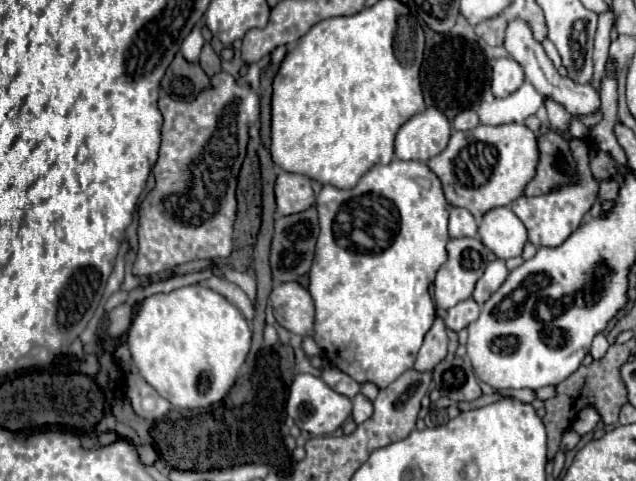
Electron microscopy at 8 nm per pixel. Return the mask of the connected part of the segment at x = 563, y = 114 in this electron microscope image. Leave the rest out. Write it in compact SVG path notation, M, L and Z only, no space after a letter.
M545 98L545 108L547 108L547 112L549 112L549 122L551 122L551 126L553 126L555 130L567 132L567 124L569 124L569 120L571 120L569 112L567 112L561 104L557 104L555 100L551 100L551 98Z

